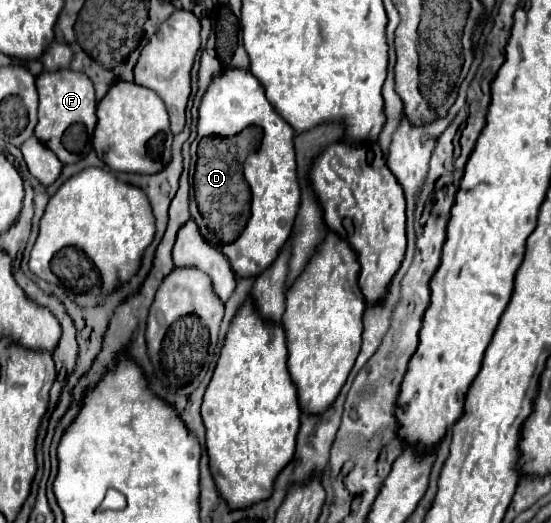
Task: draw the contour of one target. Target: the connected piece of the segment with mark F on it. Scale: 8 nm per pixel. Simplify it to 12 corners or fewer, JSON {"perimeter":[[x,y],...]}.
{"perimeter":[[42,72],[36,138],[52,148],[66,128],[96,126],[86,74]]}

